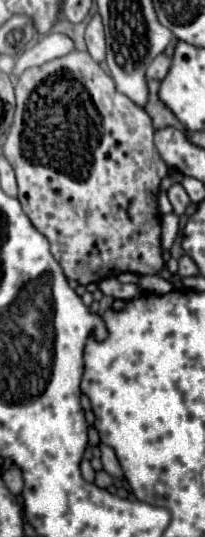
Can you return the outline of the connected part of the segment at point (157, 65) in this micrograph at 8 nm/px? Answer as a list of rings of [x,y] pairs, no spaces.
[[[160,54],[152,60],[150,68],[146,70],[146,78],[148,80],[162,80],[166,74],[168,74],[168,68],[170,68],[170,58]]]

